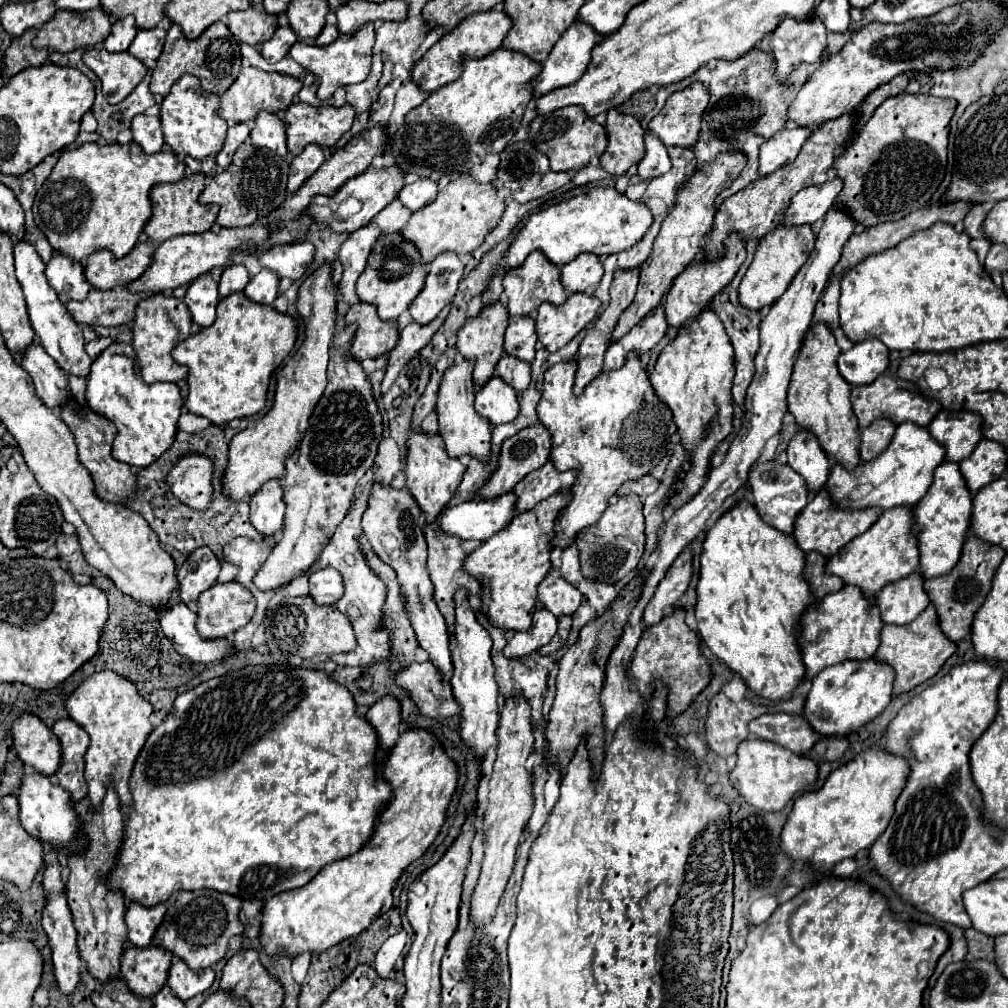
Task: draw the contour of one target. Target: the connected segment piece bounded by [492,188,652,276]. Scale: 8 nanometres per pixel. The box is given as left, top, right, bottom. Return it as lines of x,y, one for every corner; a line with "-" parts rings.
592,188
588,194
554,204
542,212
536,212
528,218
524,228
518,232
516,240
508,246
504,256
498,262
498,268
492,276
504,274
506,270
520,268
526,256
534,250
540,250
552,264
564,266
582,252
596,256
608,256
620,250
634,246
652,224
652,212
648,206
628,200
624,194
614,188

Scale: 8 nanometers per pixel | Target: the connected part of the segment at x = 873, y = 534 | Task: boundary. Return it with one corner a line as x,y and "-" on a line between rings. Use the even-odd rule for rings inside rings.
896,506
884,510
880,518
864,534
856,536
836,556
830,558
826,570
830,574
840,576
846,584
860,586
866,596
874,596
886,584
916,572
920,566
920,552
916,536
912,534
914,530
912,518
914,518
914,506

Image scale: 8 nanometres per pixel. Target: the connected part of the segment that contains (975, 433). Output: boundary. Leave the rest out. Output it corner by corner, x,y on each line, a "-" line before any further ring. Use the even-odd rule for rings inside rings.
942,410
928,426
930,434
946,446
946,460
960,462
968,458
982,440
982,416
970,410

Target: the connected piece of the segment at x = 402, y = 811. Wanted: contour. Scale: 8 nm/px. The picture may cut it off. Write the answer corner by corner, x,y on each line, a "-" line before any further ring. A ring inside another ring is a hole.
390,694
374,702
366,718
376,728
380,748
388,750
396,744
386,764
380,766
380,774
394,788
394,798
382,812
370,842
360,852
324,866
304,888
284,892
266,902
260,940
268,954
284,952
294,956
306,950
324,952
340,940
366,930
378,916
392,908
394,882
428,850
446,820
448,804
458,786
458,768
444,752
440,740
424,728
410,728
398,738
400,702

